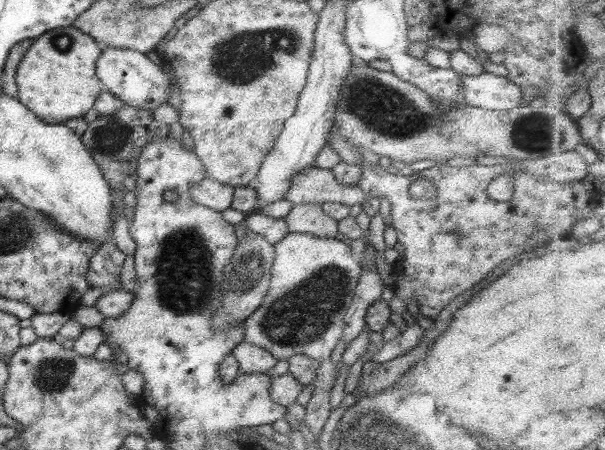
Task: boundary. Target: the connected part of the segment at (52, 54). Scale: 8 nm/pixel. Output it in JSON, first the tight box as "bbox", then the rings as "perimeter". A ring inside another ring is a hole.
{"bbox":[16,25,104,125],"perimeter":[[[72,25],[44,32],[34,39],[18,63],[16,98],[46,123],[59,125],[71,118],[82,118],[104,90],[95,75],[95,62],[100,53],[94,40]]]}

